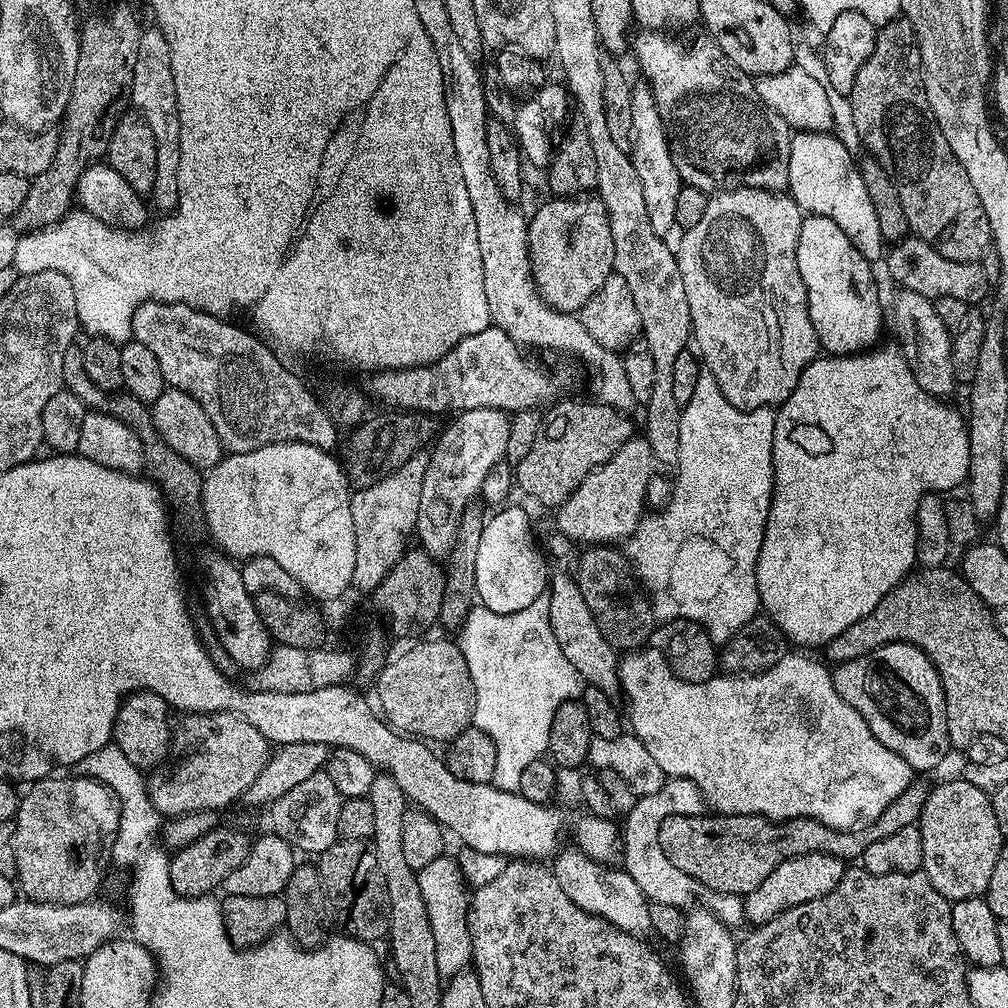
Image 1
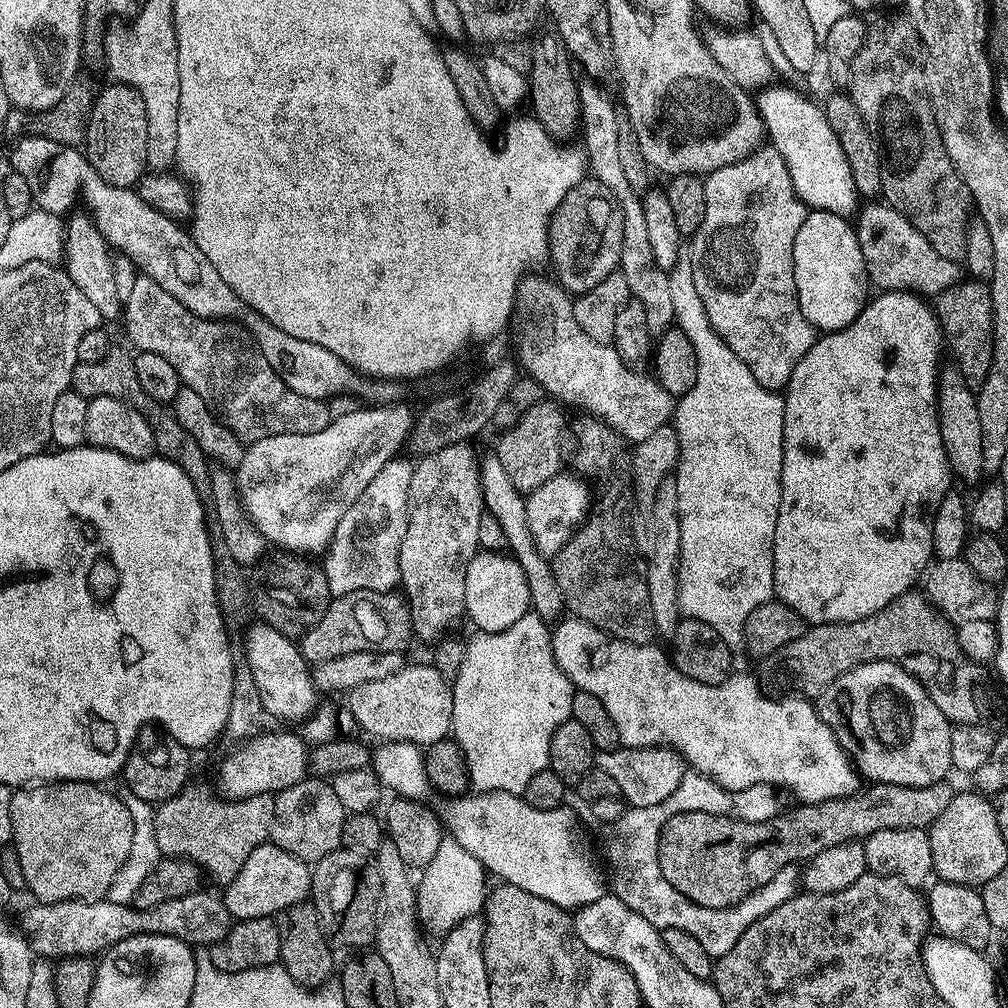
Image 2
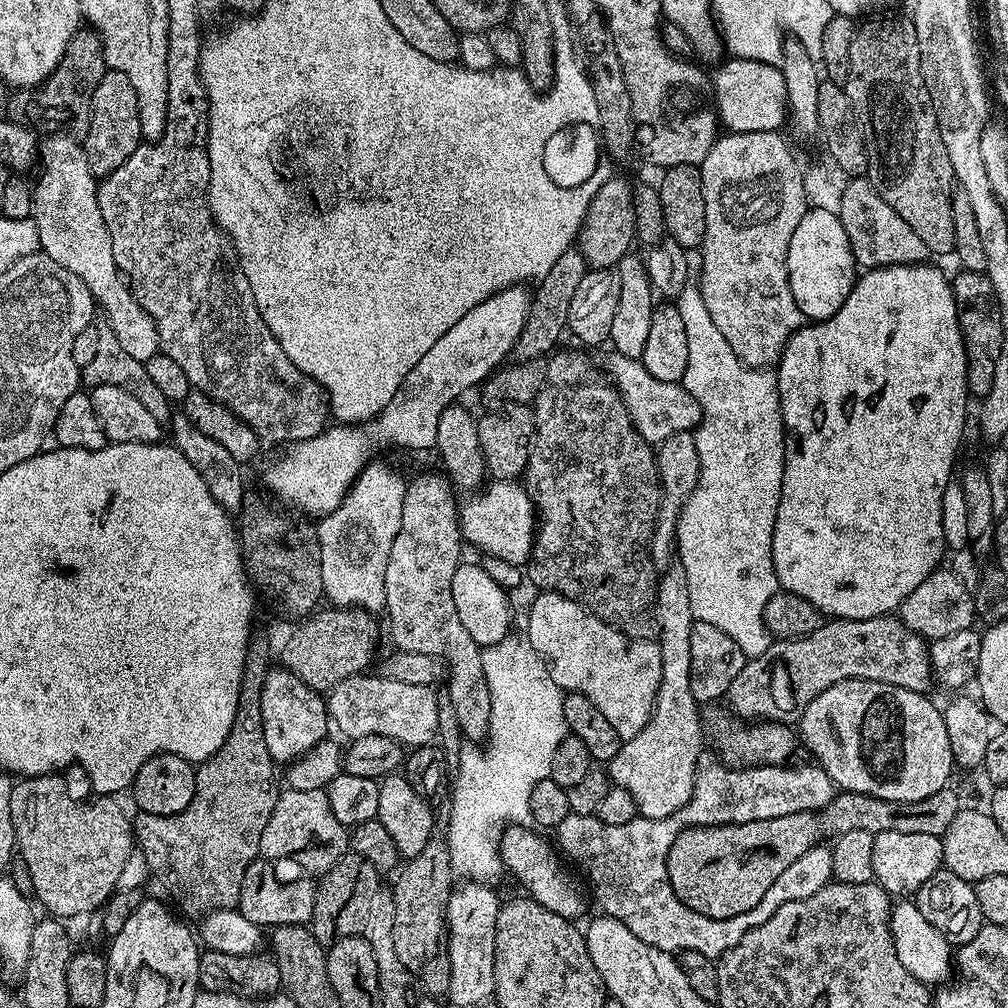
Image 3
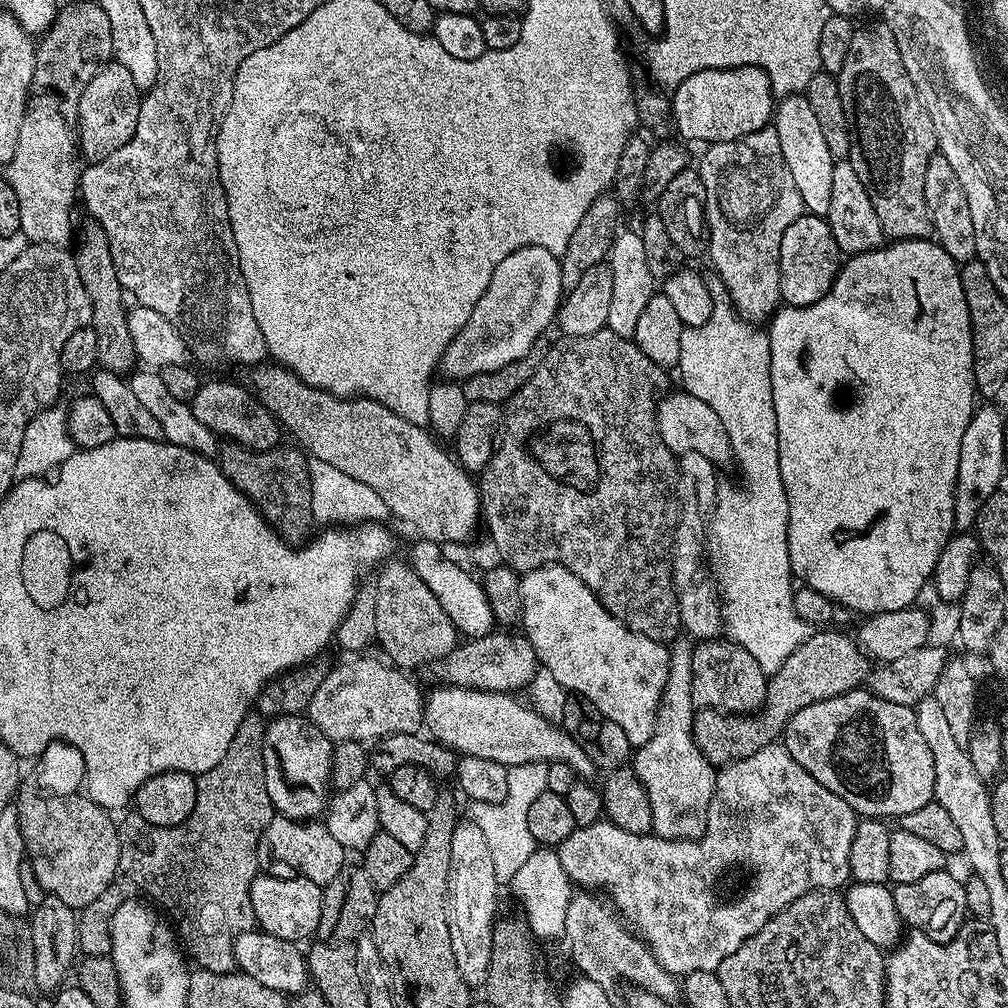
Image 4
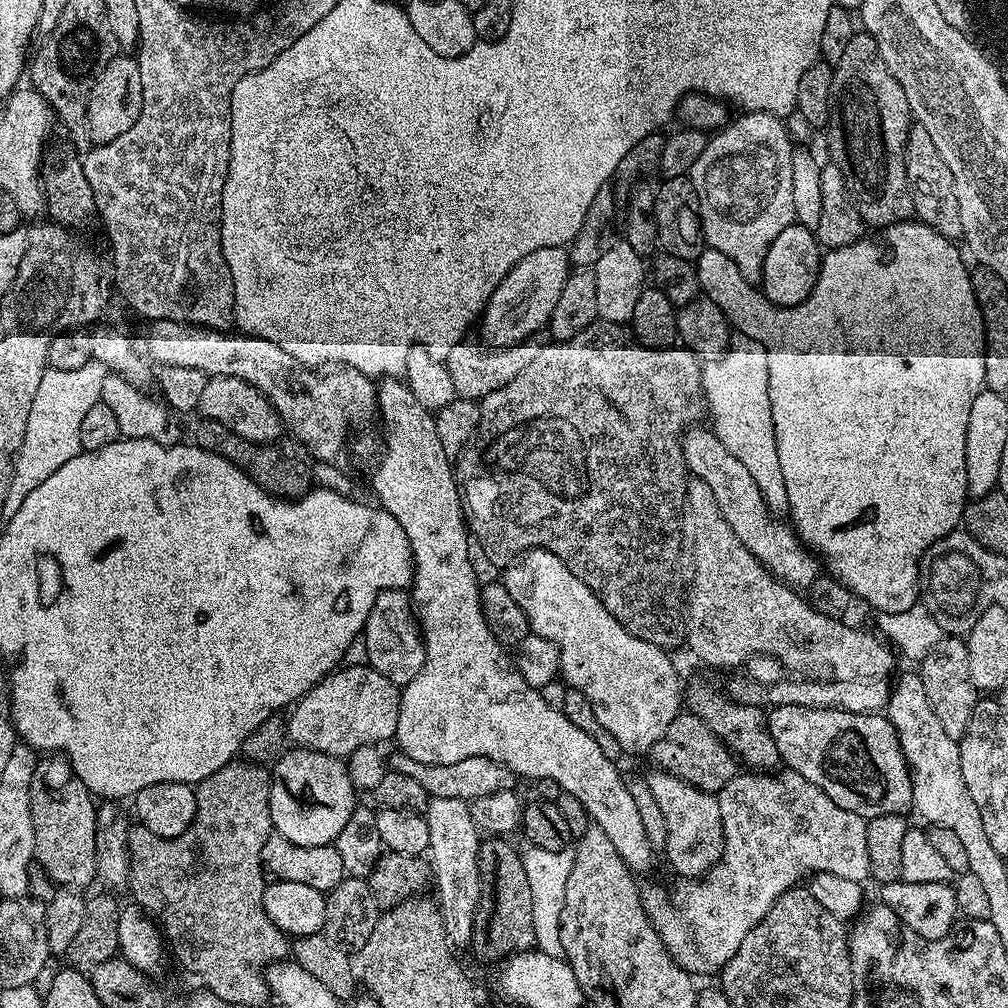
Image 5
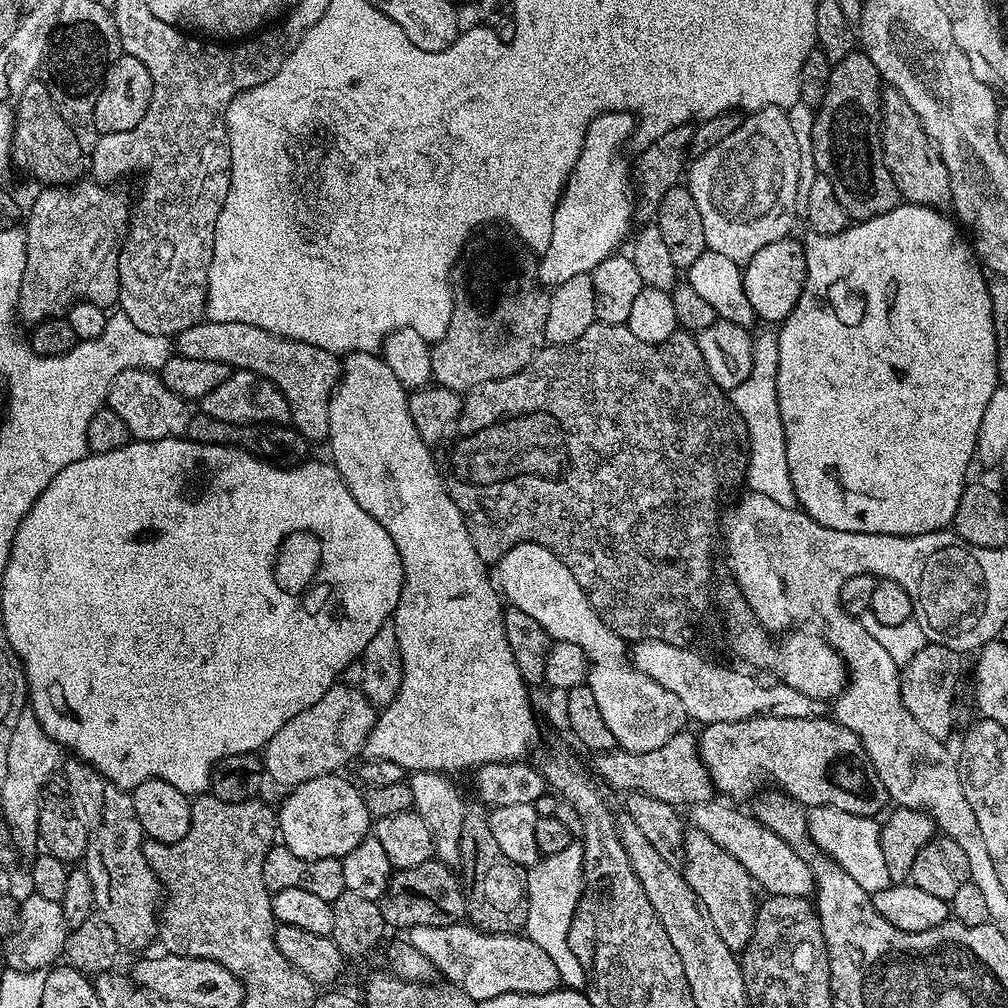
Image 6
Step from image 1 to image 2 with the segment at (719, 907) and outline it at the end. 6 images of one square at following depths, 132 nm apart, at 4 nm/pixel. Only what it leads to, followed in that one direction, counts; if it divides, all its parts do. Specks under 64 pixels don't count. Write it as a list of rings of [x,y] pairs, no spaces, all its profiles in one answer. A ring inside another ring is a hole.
[[[695,770],[685,771],[682,782],[666,798],[666,802],[658,802],[658,806],[642,806],[634,808],[625,807],[622,818],[618,818],[607,829],[608,832],[608,860],[606,856],[606,868],[610,873],[610,888],[616,897],[636,914],[642,914],[646,922],[650,922],[661,930],[677,928],[686,930],[686,934],[694,934],[698,942],[702,942],[706,954],[713,958],[719,958],[746,934],[746,930],[758,918],[770,914],[782,902],[786,902],[798,892],[798,872],[795,867],[783,868],[772,881],[771,885],[761,888],[759,892],[747,896],[734,908],[703,908],[690,898],[686,898],[662,874],[662,866],[658,866],[658,838],[662,834],[662,826],[674,814],[686,814],[687,812],[705,812],[706,814],[718,814],[729,816],[735,820],[746,822],[766,822],[772,816],[777,815],[776,808],[777,791],[769,784],[755,784],[746,790],[734,790],[723,788],[718,782],[714,782],[709,776],[704,776]]]

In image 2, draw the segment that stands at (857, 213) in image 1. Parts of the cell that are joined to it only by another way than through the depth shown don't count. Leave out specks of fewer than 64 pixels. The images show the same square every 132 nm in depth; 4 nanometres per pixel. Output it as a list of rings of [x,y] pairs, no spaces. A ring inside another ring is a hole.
[[[774,87],[763,89],[757,95],[756,105],[771,147],[786,162],[795,192],[809,209],[851,217],[859,207],[860,195],[854,186],[850,164],[834,130],[830,129],[823,107],[790,88]]]

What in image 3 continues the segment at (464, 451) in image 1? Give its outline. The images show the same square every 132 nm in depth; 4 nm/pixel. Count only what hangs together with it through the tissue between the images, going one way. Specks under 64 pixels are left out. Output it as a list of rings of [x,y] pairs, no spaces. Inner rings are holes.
[[[447,475],[420,476],[404,489],[402,502],[402,526],[398,526],[398,538],[394,538],[394,546],[390,546],[390,562],[386,562],[386,617],[388,616],[388,632],[397,649],[414,654],[434,654],[434,658],[444,661],[450,677],[446,689],[454,702],[454,711],[458,716],[458,726],[463,739],[483,741],[488,736],[490,722],[490,686],[486,686],[486,674],[482,670],[481,645],[470,638],[470,630],[462,626],[462,618],[458,618],[458,610],[454,607],[452,579],[456,568],[462,563],[460,548],[460,521],[458,519],[458,500],[452,497],[454,491]]]

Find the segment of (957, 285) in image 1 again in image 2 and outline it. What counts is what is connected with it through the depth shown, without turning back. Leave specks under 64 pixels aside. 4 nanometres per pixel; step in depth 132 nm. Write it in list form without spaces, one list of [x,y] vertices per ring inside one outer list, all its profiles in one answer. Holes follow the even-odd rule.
[[[887,202],[865,204],[855,217],[854,227],[866,274],[875,287],[877,284],[877,289],[885,292],[914,292],[921,298],[935,298],[942,290],[960,283],[961,265],[950,258],[942,258],[942,254],[938,254],[938,250],[926,242],[926,238],[903,214]]]

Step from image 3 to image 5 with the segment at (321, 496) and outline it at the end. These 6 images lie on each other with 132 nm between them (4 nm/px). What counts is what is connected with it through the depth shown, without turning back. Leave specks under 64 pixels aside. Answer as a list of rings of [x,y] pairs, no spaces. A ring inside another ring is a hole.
[[[563,247],[534,250],[517,261],[496,285],[488,303],[484,305],[482,319],[478,324],[478,328],[484,331],[483,343],[493,348],[509,348],[512,344],[521,344],[522,341],[535,337],[536,331],[551,321],[554,306],[558,306],[558,294],[562,294],[562,286],[566,286],[569,271],[569,253]]]

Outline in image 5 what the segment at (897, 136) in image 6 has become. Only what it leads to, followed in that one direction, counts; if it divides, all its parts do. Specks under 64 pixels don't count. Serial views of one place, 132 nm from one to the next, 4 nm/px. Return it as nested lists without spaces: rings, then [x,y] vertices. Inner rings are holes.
[[[913,123],[908,132],[908,141],[904,147],[906,158],[906,174],[908,175],[908,189],[914,202],[914,216],[919,223],[932,228],[951,240],[961,239],[962,214],[958,210],[958,194],[954,190],[954,174],[950,174],[950,166],[942,162],[942,154],[938,154],[938,146],[934,146],[934,138],[926,134],[922,125]]]

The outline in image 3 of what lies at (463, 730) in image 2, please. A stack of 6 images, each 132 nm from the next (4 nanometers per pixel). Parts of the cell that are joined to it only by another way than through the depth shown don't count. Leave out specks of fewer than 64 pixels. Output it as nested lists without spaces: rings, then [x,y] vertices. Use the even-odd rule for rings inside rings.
[[[509,634],[496,644],[487,645],[482,651],[482,670],[486,674],[486,686],[490,686],[490,722],[488,723],[488,737],[486,740],[488,749],[485,752],[461,751],[460,768],[454,773],[456,785],[452,788],[452,813],[448,816],[448,836],[446,835],[446,843],[450,850],[452,871],[457,877],[464,876],[460,878],[468,882],[496,886],[499,885],[500,875],[505,875],[506,872],[504,859],[500,856],[500,838],[505,831],[504,824],[508,824],[507,826],[520,826],[529,819],[530,790],[534,790],[534,786],[538,786],[538,782],[549,779],[554,752],[558,748],[558,744],[567,738],[570,733],[568,731],[568,723],[564,720],[564,715],[562,714],[562,702],[564,701],[565,693],[554,682],[554,678],[550,678],[548,665],[541,660],[540,655],[532,648],[532,643],[523,635],[515,636],[515,634]]]

